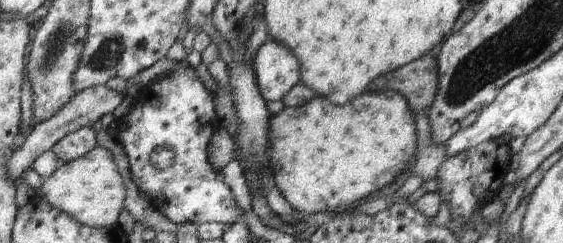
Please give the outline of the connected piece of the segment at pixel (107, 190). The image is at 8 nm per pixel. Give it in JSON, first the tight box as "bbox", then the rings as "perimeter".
{"bbox":[37,145,127,227],"perimeter":[[[96,145],[88,154],[62,163],[54,174],[45,179],[37,194],[52,207],[65,212],[79,223],[89,227],[110,227],[118,222],[127,193],[123,176],[117,167],[112,153],[107,148]]]}

